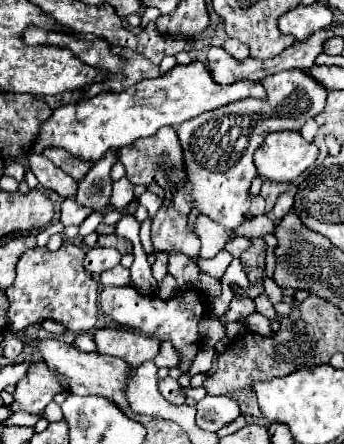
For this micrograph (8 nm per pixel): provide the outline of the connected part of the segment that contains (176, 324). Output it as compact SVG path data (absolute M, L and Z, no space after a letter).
M133 286L127 288L103 288L99 294L101 310L119 322L121 326L139 330L143 334L155 336L159 340L173 340L175 348L179 354L183 354L183 364L181 370L189 370L193 356L197 354L201 346L201 338L197 332L199 320L205 316L205 302L199 292L195 290L181 290L177 296L169 300L161 300L157 296L141 296Z

